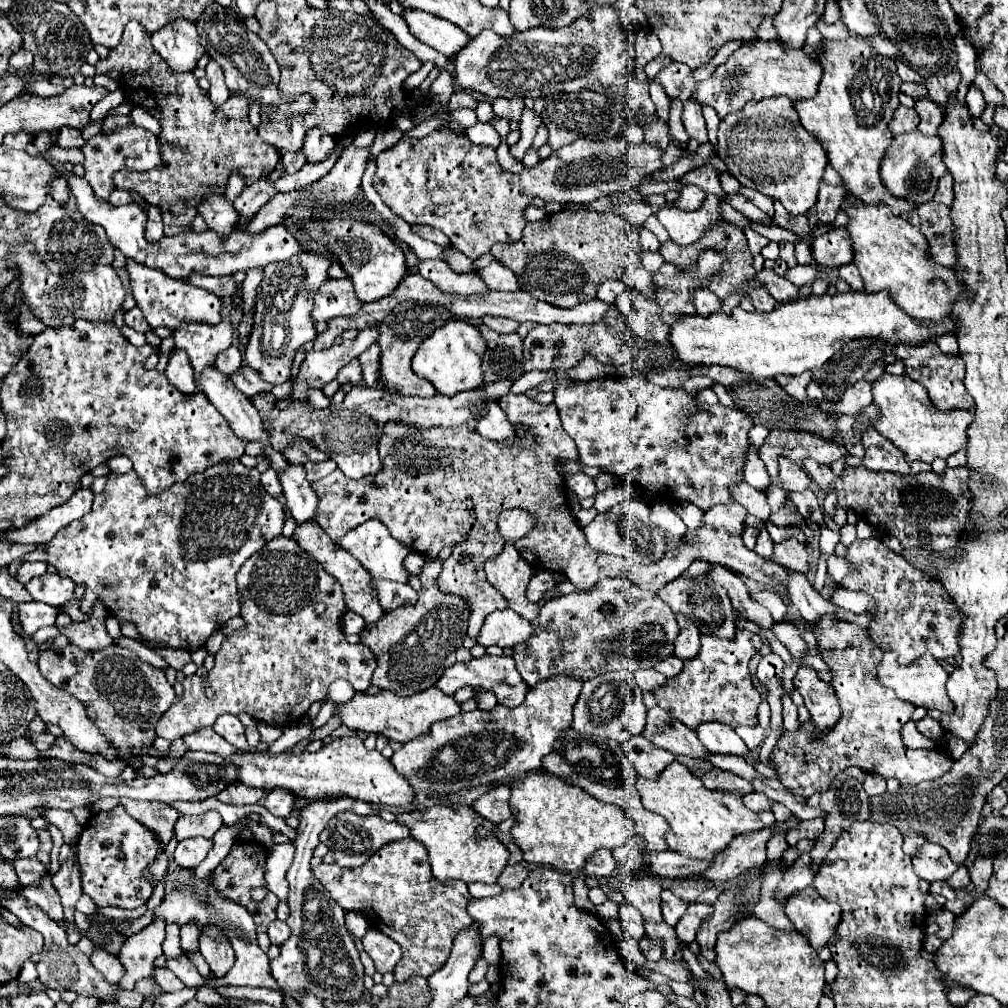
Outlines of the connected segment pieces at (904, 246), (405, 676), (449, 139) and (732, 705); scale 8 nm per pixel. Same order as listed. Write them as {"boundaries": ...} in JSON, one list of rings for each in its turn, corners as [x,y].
{"boundaries":[[[[880,203],[860,207],[844,205],[844,211],[850,217],[846,229],[854,243],[854,265],[864,279],[866,291],[886,289],[900,309],[920,321],[936,323],[952,313],[956,299],[966,295],[964,285],[954,271],[932,263],[928,257],[928,239],[918,227],[892,215],[892,211]]],[[[426,561],[420,573],[420,599],[414,607],[398,607],[390,611],[372,625],[372,629],[364,629],[360,635],[362,643],[372,649],[378,663],[372,685],[392,691],[398,697],[408,697],[434,687],[440,675],[456,663],[454,651],[462,647],[462,639],[466,637],[468,605],[464,605],[462,597],[444,595],[438,589],[436,577],[440,565],[440,561]]],[[[440,127],[434,133],[426,137],[402,137],[392,149],[382,151],[376,157],[376,175],[372,179],[374,189],[380,193],[382,201],[406,223],[416,225],[424,223],[430,227],[440,229],[452,245],[462,249],[462,253],[470,259],[478,259],[484,253],[490,253],[490,247],[494,243],[504,241],[520,241],[522,229],[526,225],[524,209],[530,205],[534,197],[540,197],[544,201],[556,201],[556,203],[584,203],[588,205],[594,199],[606,197],[616,191],[628,191],[634,189],[648,179],[652,179],[656,173],[664,169],[662,165],[662,149],[658,145],[642,141],[640,145],[630,149],[630,143],[626,137],[612,137],[604,141],[588,141],[580,139],[572,145],[566,145],[562,149],[556,149],[548,159],[538,161],[536,167],[528,169],[524,167],[520,173],[504,171],[496,159],[496,151],[486,145],[472,143],[466,133],[458,133],[452,127]]],[[[736,629],[734,639],[720,639],[712,635],[700,635],[700,651],[694,659],[684,661],[684,669],[664,687],[656,689],[654,697],[662,709],[680,717],[684,725],[696,729],[702,721],[718,721],[730,727],[756,725],[758,705],[762,695],[752,685],[748,663],[760,651],[762,639],[756,633]]]]}

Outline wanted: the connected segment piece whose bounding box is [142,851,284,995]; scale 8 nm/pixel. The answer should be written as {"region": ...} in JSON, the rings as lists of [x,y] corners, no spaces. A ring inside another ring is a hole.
{"region":[[[162,851],[142,873],[142,877],[156,887],[158,883],[164,883],[166,893],[162,897],[162,903],[154,909],[154,917],[164,919],[164,923],[176,923],[180,927],[194,923],[200,933],[210,925],[210,927],[220,927],[220,931],[228,933],[226,939],[230,941],[234,953],[236,953],[236,963],[234,967],[226,973],[226,977],[216,979],[214,985],[248,985],[248,987],[266,987],[266,989],[274,989],[280,991],[284,995],[284,991],[278,987],[276,979],[270,973],[270,961],[268,955],[258,947],[258,939],[256,939],[256,925],[252,915],[236,901],[224,899],[218,895],[218,891],[214,891],[210,887],[210,883],[206,879],[198,879],[194,877],[192,869],[178,869],[174,873],[168,873],[168,855],[166,851]]]}

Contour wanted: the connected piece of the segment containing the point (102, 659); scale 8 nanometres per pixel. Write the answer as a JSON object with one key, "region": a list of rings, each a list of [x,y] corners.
{"region":[[[68,645],[60,651],[40,651],[38,665],[52,685],[80,697],[88,705],[90,717],[118,749],[154,741],[156,721],[174,703],[174,689],[166,681],[164,671],[140,661],[130,649],[104,649],[102,655],[100,651],[84,653],[76,645]]]}

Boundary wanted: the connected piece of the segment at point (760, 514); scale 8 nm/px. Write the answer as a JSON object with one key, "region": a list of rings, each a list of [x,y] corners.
{"region":[[[740,483],[740,485],[734,485],[734,487],[732,487],[732,497],[734,497],[740,505],[744,505],[750,515],[768,521],[768,517],[770,517],[770,507],[766,505],[766,495],[764,495],[762,491],[750,487],[748,483]]]}

